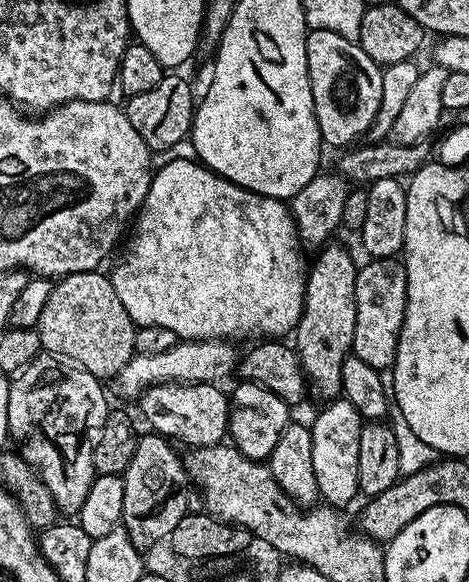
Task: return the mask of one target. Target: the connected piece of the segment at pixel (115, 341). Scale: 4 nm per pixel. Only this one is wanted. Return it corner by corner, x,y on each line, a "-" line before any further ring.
97,270
66,274
60,279
47,296
47,302
43,304
43,312
35,329
41,337
42,347
48,353
56,354
81,366
102,380
115,377
135,355
135,336
138,327
134,326
131,316
127,316
127,308
123,308
123,300
115,296
112,277
105,275
104,278

